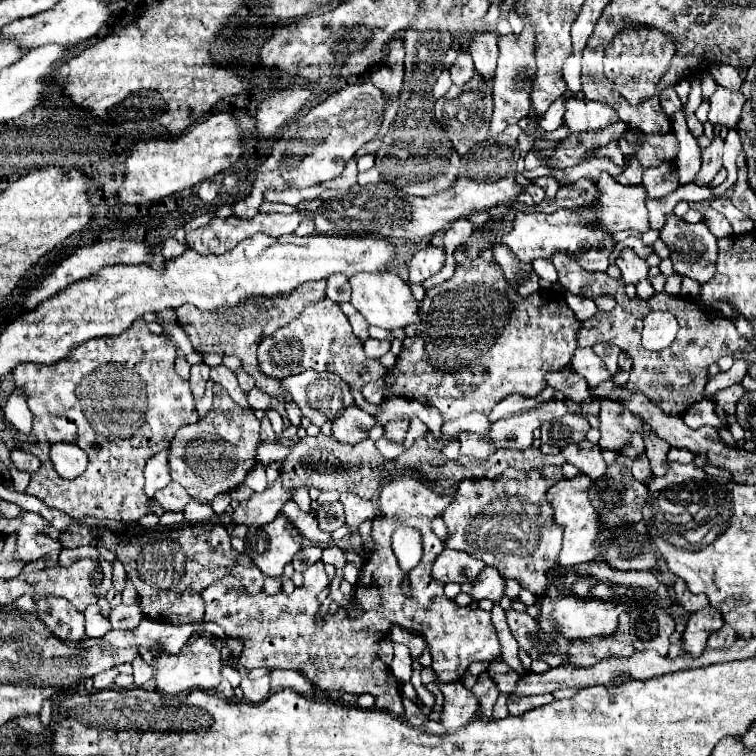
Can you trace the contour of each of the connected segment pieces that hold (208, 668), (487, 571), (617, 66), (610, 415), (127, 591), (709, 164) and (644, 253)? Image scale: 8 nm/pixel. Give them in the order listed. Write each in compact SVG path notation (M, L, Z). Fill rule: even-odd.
M195 631L189 641L183 645L183 649L177 655L159 655L157 659L157 689L169 695L177 695L183 691L193 689L215 689L221 683L221 659L219 653L225 647L223 637L215 637L207 631Z
M485 567L483 573L479 573L479 577L473 581L473 589L469 595L475 601L489 599L493 603L499 603L503 593L505 593L505 579L497 573L497 569Z
M651 29L623 31L613 41L615 43L611 43L609 49L605 51L605 77L615 83L617 91L631 105L639 105L645 97L651 97L655 93L655 87L657 87L661 75L669 69L669 65L673 61L675 45L673 45L671 37L667 37L661 31L651 31Z
M601 399L599 401L601 409L597 413L599 417L599 431L601 431L601 439L599 439L599 447L601 449L609 449L609 451L621 451L633 437L633 433L641 433L643 435L643 421L633 415L629 409L625 409L623 405L609 401L609 399Z
M127 577L127 583L125 583L125 589L123 589L121 595L123 595L123 605L135 605L139 601L139 595L137 595L133 581L129 577Z
M715 137L709 147L703 149L703 165L695 177L695 185L709 185L713 177L721 171L721 155L723 155L723 139Z
M631 235L631 237L627 237L625 241L629 243L627 247L629 247L629 249L633 249L633 251L635 251L639 257L643 257L643 259L647 259L651 253L655 253L653 245L645 245L639 237L633 237L633 235Z

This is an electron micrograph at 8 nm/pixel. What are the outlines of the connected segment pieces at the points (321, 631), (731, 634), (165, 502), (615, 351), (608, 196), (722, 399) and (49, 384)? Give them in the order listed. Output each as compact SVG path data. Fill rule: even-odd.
M409 475L383 485L377 499L379 515L373 519L371 527L375 549L365 557L353 595L363 609L363 615L351 615L347 609L323 613L323 625L317 627L315 617L319 607L315 603L315 593L323 591L327 585L323 563L317 561L303 573L305 581L301 587L295 587L293 593L247 593L245 589L239 591L239 587L233 587L233 583L239 583L239 577L223 577L203 591L205 617L207 621L221 625L229 637L245 637L245 651L235 659L235 663L243 663L249 671L259 667L295 669L319 689L335 687L357 693L359 689L355 689L353 683L347 683L355 679L345 679L343 675L367 675L373 669L389 671L379 659L379 641L387 637L393 625L423 634L430 647L434 671L445 683L457 681L473 661L493 661L501 657L501 645L487 611L457 607L453 599L445 597L443 583L431 577L431 561L435 561L435 557L445 549L445 543L431 531L431 521L439 517L449 503L449 495L437 495L431 487ZM403 525L417 529L423 541L423 557L407 575L413 597L403 597L401 593L401 581L405 575L391 549L391 535ZM347 685L351 685L351 689L347 689Z
M725 623L719 631L711 633L711 637L709 637L709 641L707 641L707 647L711 647L711 649L731 647L735 639L737 639L737 633L735 633L735 631L731 631L731 625L727 625L727 623Z
M171 481L167 487L163 487L155 493L155 501L165 511L183 511L185 505L191 501L191 497L181 485L175 485L175 481Z
M597 343L597 345L593 345L593 351L607 363L607 369L611 373L617 373L617 369L619 369L617 357L621 353L621 349L617 345L613 345L613 343Z
M601 173L597 179L601 197L591 205L597 209L597 225L609 233L633 229L645 233L651 229L647 213L647 191L643 185L621 185L609 173Z
M733 385L729 389L721 389L715 393L715 403L717 407L721 407L725 413L735 415L735 407L741 401L741 397L747 393L747 389L743 389L743 385Z
M133 323L127 331L121 335L99 337L85 341L69 353L63 361L57 361L53 365L17 365L13 373L15 391L21 391L27 397L29 411L33 413L33 429L31 435L37 437L37 443L13 439L19 449L25 453L31 453L39 457L41 461L49 461L49 447L57 441L67 441L79 445L89 455L89 467L87 471L73 479L63 481L63 485L43 485L43 479L49 483L49 475L33 475L27 495L45 501L45 505L55 507L75 519L83 519L87 515L99 517L99 519L117 519L117 521L137 521L143 515L153 513L149 507L151 497L143 491L143 467L149 457L155 453L169 449L175 433L179 427L187 423L195 423L199 419L195 411L195 401L189 389L189 381L181 379L175 371L177 361L177 347L169 337L155 337L145 325Z

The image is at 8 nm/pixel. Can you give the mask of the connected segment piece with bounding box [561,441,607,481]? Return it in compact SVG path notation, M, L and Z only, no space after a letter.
M581 441L577 445L567 445L561 453L565 455L565 459L569 463L573 463L581 473L589 475L593 481L597 481L605 475L607 465L605 465L597 445L593 445L589 441Z

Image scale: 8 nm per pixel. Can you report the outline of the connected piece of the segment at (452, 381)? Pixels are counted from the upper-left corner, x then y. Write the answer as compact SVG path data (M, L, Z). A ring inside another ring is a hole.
M485 259L461 263L451 279L429 289L419 305L419 315L419 323L405 327L401 353L395 367L389 369L389 373L397 377L397 383L385 389L385 397L397 395L433 405L439 409L443 421L463 417L471 411L489 415L501 399L513 393L527 397L539 395L545 389L545 373L571 363L577 347L577 333L581 329L581 323L575 319L561 293L555 289L541 289L539 293L521 297L507 285L503 269Z

